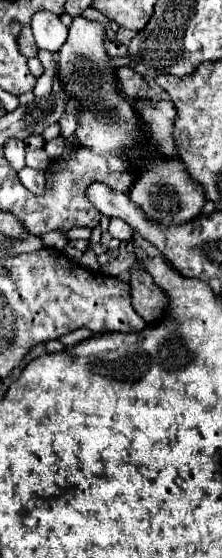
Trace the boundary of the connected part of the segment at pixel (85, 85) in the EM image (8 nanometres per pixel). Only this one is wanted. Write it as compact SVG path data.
M78 16L70 26L70 40L66 40L58 52L62 86L70 92L72 100L76 98L80 102L80 126L74 134L80 144L94 148L94 152L114 152L114 148L122 148L122 144L134 136L134 112L130 112L130 100L120 96L114 86L114 70L104 50L104 34L102 24Z

